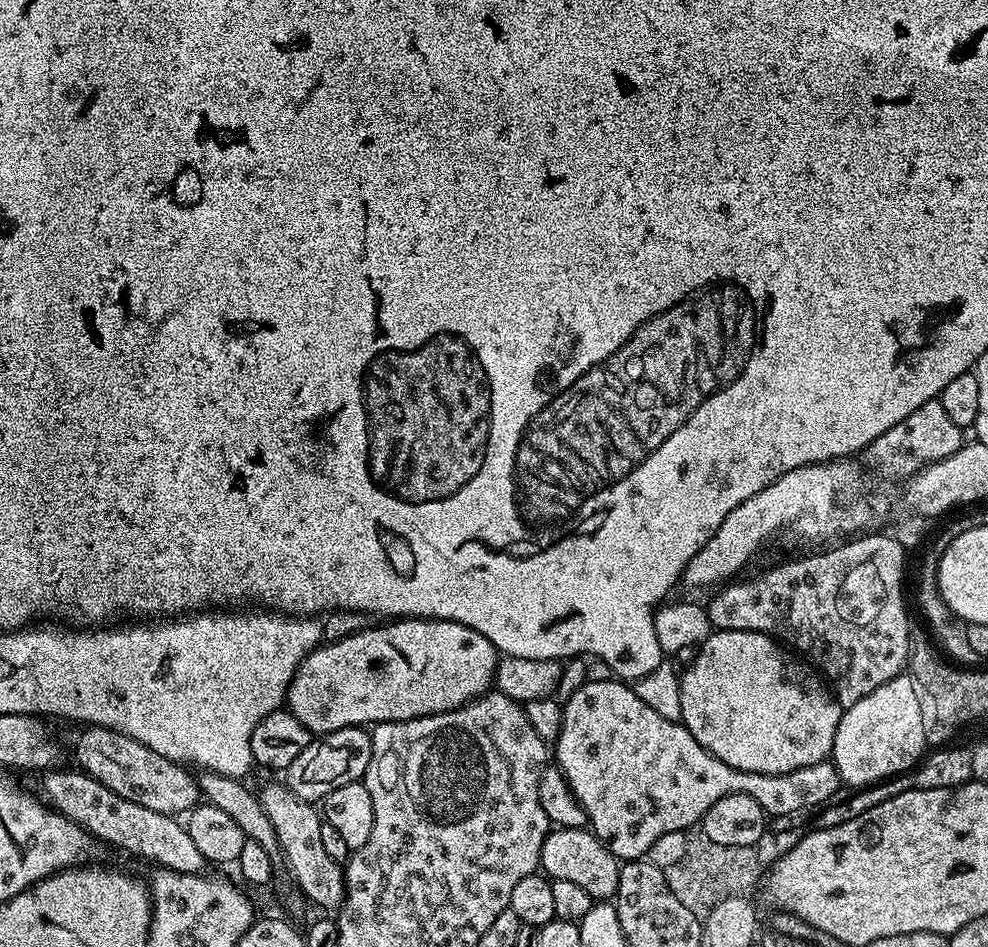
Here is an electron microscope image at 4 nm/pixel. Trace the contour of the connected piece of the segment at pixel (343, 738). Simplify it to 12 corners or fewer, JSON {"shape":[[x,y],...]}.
{"shape":[[363,727],[313,739],[286,770],[298,798],[363,781],[372,738]]}

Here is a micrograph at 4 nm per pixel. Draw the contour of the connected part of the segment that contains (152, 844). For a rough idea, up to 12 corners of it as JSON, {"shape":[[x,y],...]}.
{"shape":[[48,770],[38,795],[97,840],[203,873],[177,817],[85,772]]}

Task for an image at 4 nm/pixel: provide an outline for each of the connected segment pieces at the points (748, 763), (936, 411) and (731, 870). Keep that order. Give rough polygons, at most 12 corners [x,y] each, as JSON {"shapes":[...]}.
{"shapes":[[[716,630],[680,720],[726,766],[832,755],[840,701],[761,632]],[[937,398],[874,438],[866,457],[904,482],[962,446]],[[693,847],[666,869],[674,898],[703,917],[762,880],[754,848]]]}

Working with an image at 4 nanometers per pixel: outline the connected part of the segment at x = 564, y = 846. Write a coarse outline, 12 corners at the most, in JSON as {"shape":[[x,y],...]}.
{"shape":[[587,827],[556,828],[540,868],[596,902],[615,897],[621,861]]}

